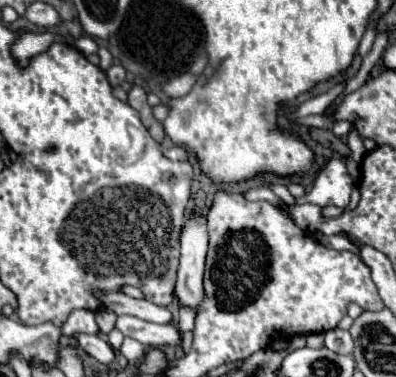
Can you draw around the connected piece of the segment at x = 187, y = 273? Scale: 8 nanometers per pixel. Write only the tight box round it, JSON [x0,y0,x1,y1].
[176,212,208,310]

